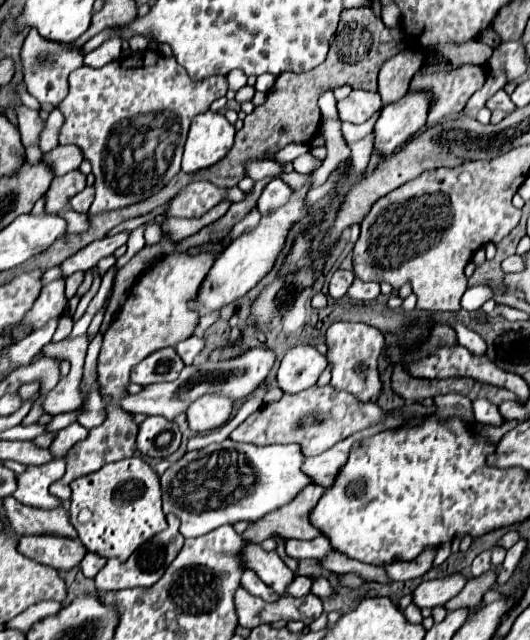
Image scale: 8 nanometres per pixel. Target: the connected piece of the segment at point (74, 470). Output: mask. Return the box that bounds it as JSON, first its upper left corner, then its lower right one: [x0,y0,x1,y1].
[49,404,137,500]

